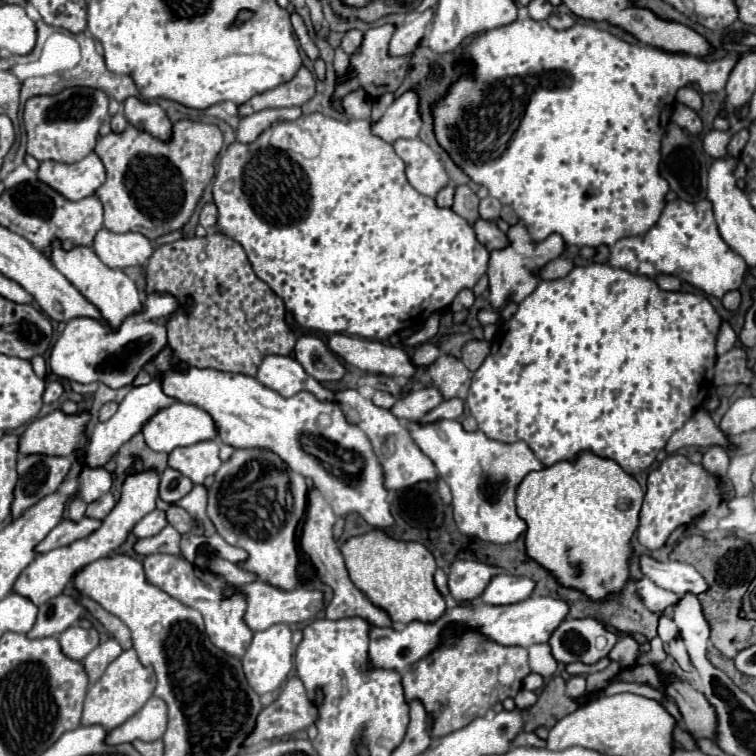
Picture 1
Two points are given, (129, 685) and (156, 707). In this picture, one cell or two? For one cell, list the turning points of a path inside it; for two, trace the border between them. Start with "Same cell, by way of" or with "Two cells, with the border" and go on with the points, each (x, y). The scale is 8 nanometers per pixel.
Two cells, with the border (107, 731), (121, 726), (128, 718), (139, 712), (144, 707), (144, 704), (154, 695)

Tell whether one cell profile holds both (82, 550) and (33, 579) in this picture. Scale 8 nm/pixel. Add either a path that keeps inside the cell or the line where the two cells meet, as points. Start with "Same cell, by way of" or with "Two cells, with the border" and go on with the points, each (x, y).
Same cell, by way of (55, 556), (32, 574)

